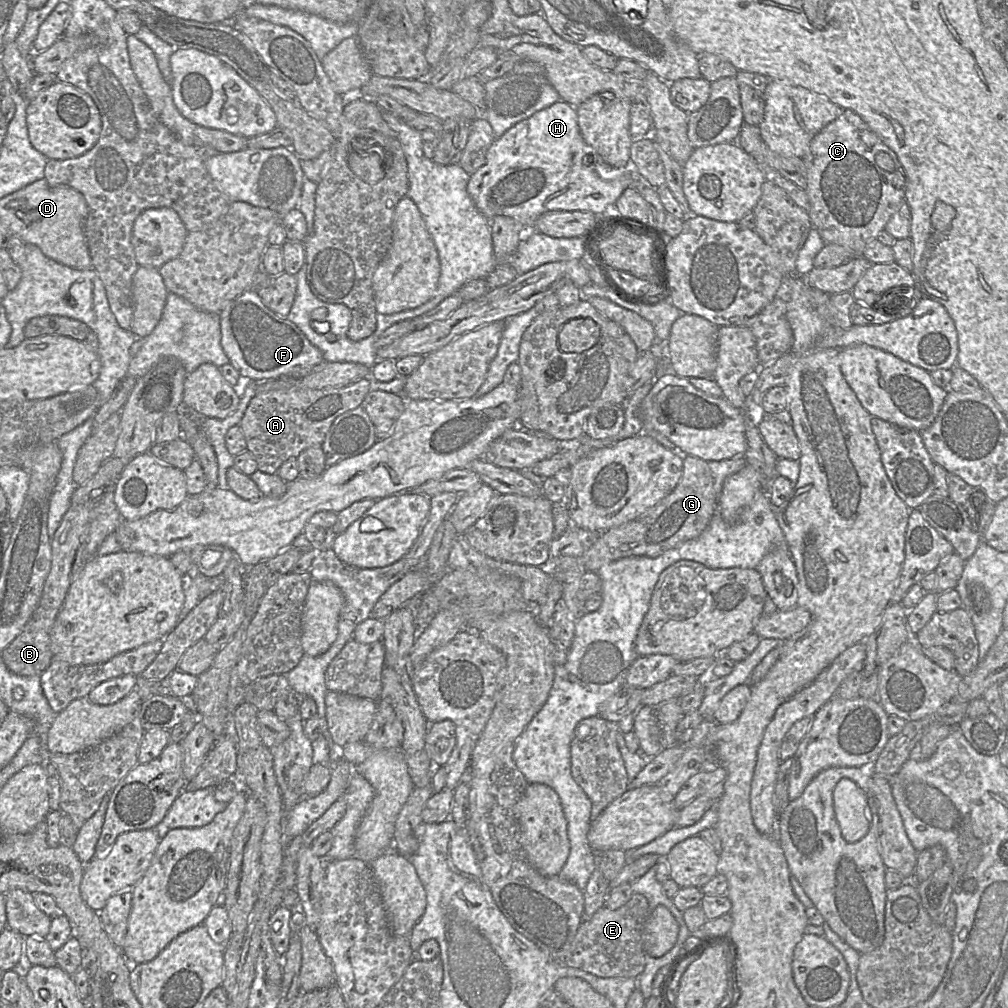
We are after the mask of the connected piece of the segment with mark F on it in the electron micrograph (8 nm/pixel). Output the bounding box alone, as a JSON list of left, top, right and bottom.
[219,289,324,382]

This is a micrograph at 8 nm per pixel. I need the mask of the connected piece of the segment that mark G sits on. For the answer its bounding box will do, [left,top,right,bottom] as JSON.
[579,455,718,572]

